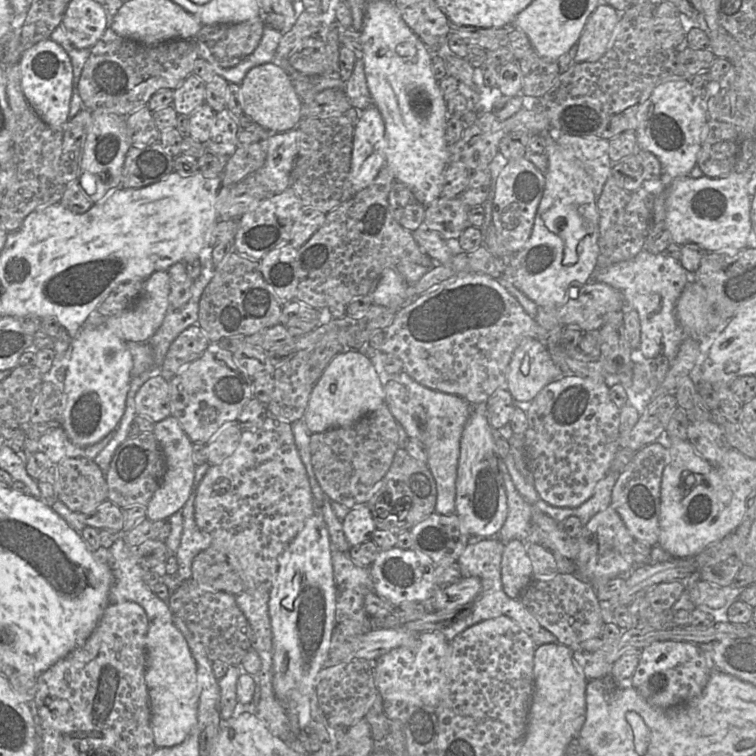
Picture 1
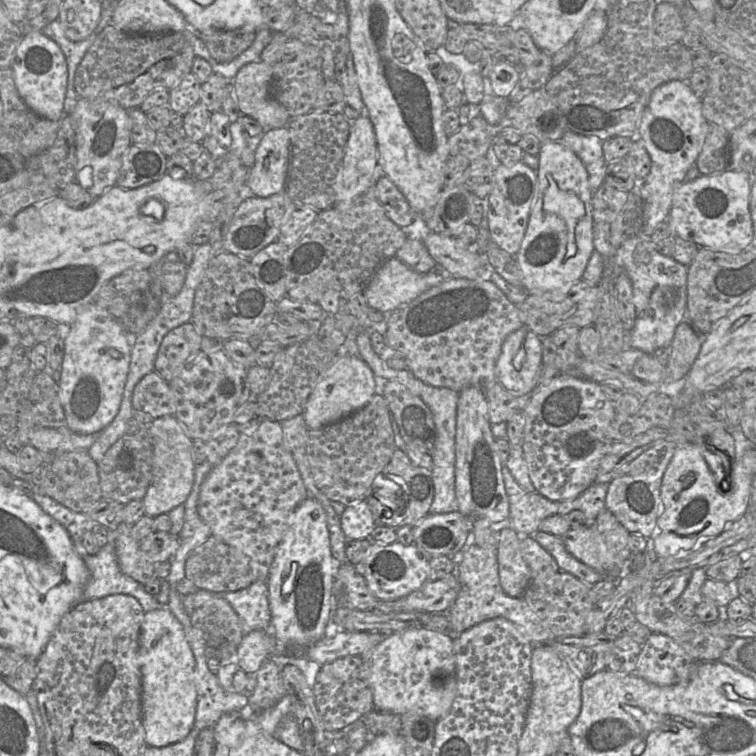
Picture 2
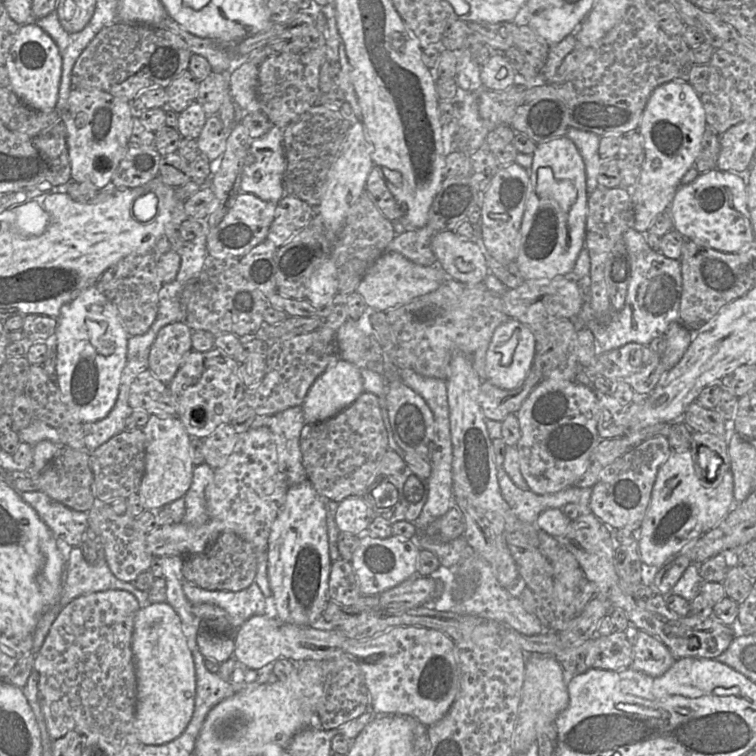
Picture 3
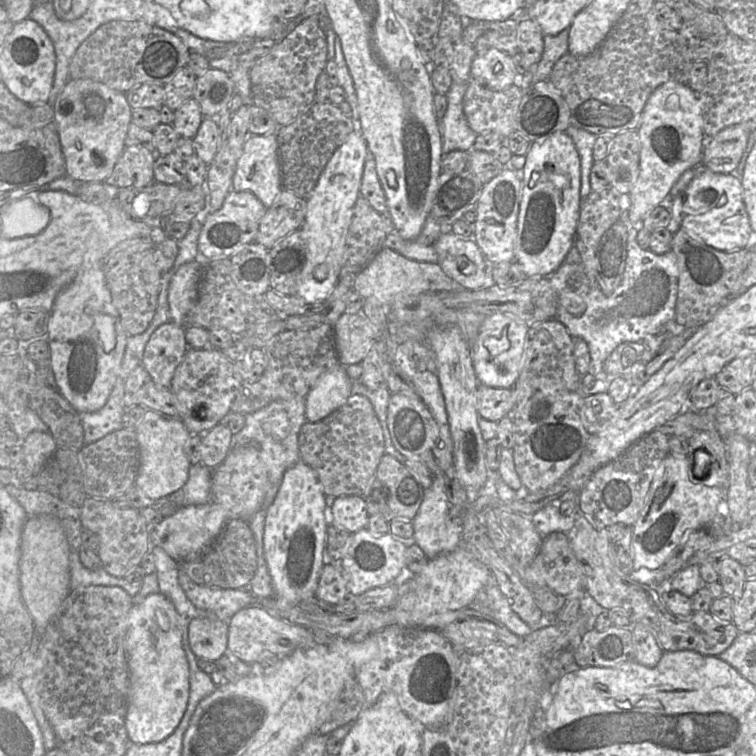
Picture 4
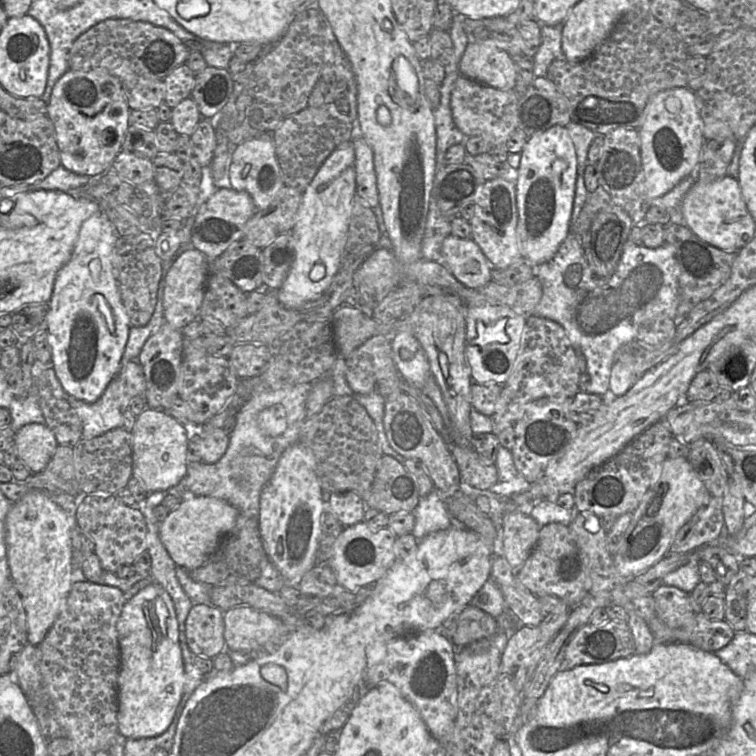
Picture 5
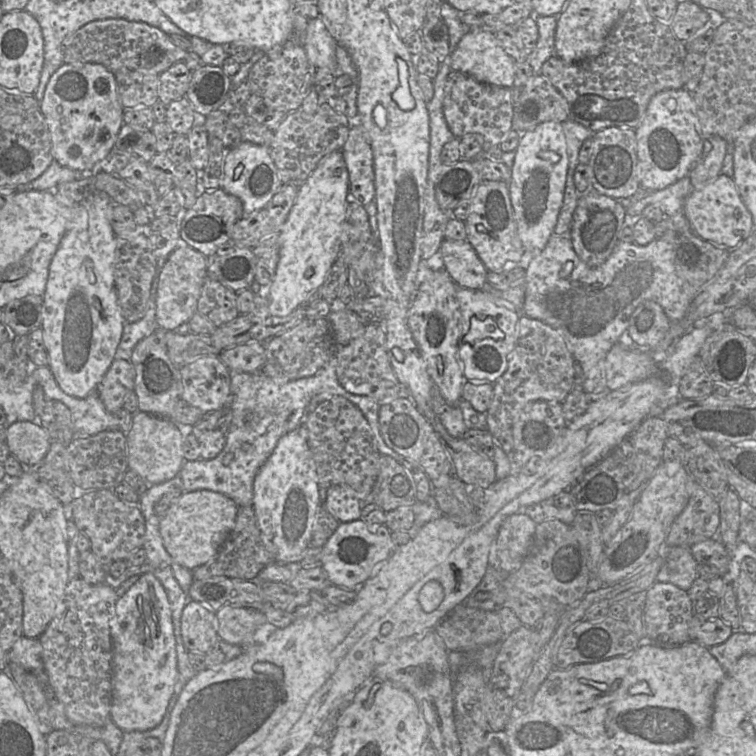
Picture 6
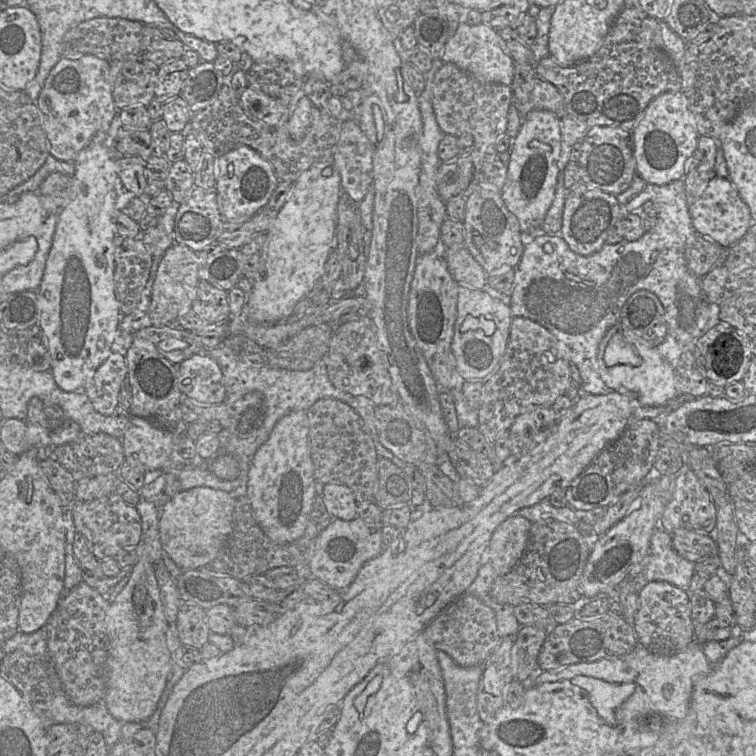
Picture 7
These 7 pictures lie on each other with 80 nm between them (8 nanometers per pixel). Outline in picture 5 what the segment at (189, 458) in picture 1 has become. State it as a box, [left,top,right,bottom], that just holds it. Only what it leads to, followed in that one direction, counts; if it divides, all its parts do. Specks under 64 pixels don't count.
[130,407,189,493]

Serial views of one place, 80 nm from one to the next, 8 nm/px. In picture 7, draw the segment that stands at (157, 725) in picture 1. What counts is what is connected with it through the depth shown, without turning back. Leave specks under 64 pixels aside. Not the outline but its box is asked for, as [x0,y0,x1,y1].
[104,556,171,723]

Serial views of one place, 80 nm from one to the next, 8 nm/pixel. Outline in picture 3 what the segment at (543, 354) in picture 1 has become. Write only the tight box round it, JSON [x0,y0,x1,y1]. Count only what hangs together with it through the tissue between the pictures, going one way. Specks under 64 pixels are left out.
[486,318,535,390]

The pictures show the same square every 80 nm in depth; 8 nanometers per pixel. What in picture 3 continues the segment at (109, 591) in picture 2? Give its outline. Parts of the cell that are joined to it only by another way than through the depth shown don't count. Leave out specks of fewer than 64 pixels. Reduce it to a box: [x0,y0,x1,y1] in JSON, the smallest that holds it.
[53,547,150,610]

